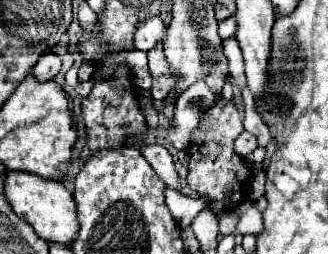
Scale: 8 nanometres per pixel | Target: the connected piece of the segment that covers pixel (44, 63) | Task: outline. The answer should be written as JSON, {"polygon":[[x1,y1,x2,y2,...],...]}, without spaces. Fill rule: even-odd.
{"polygon":[[46,52,40,56,38,64,34,66,32,74,34,78,38,78,40,82,46,82,46,80,54,80,54,76,60,72,62,68,62,60,58,54,52,54,52,52]]}

